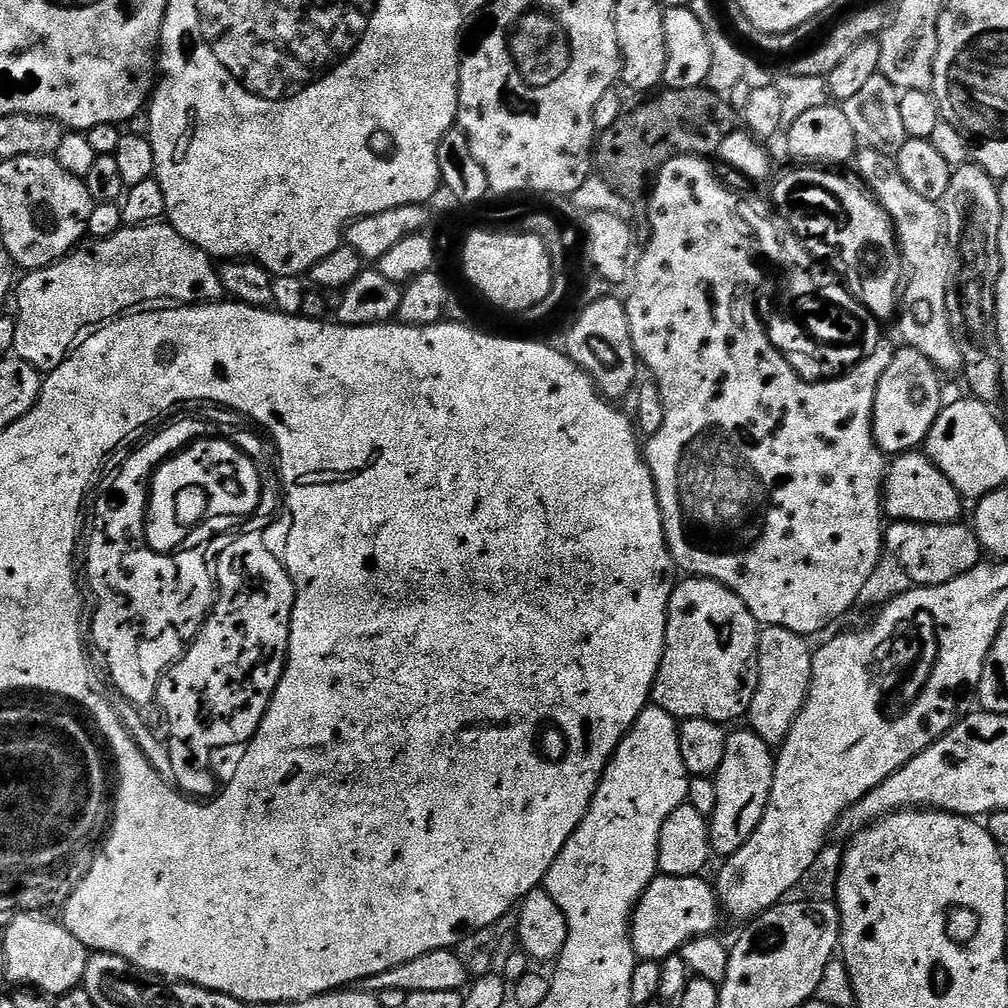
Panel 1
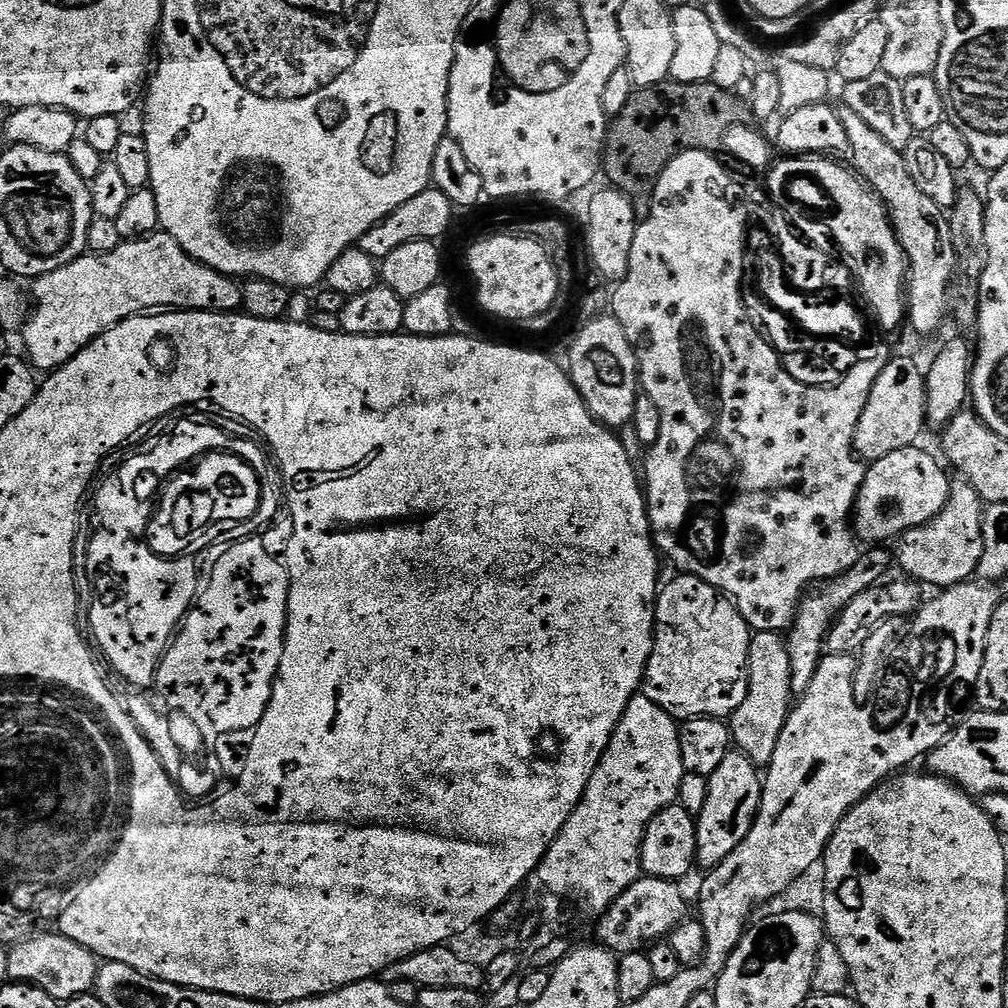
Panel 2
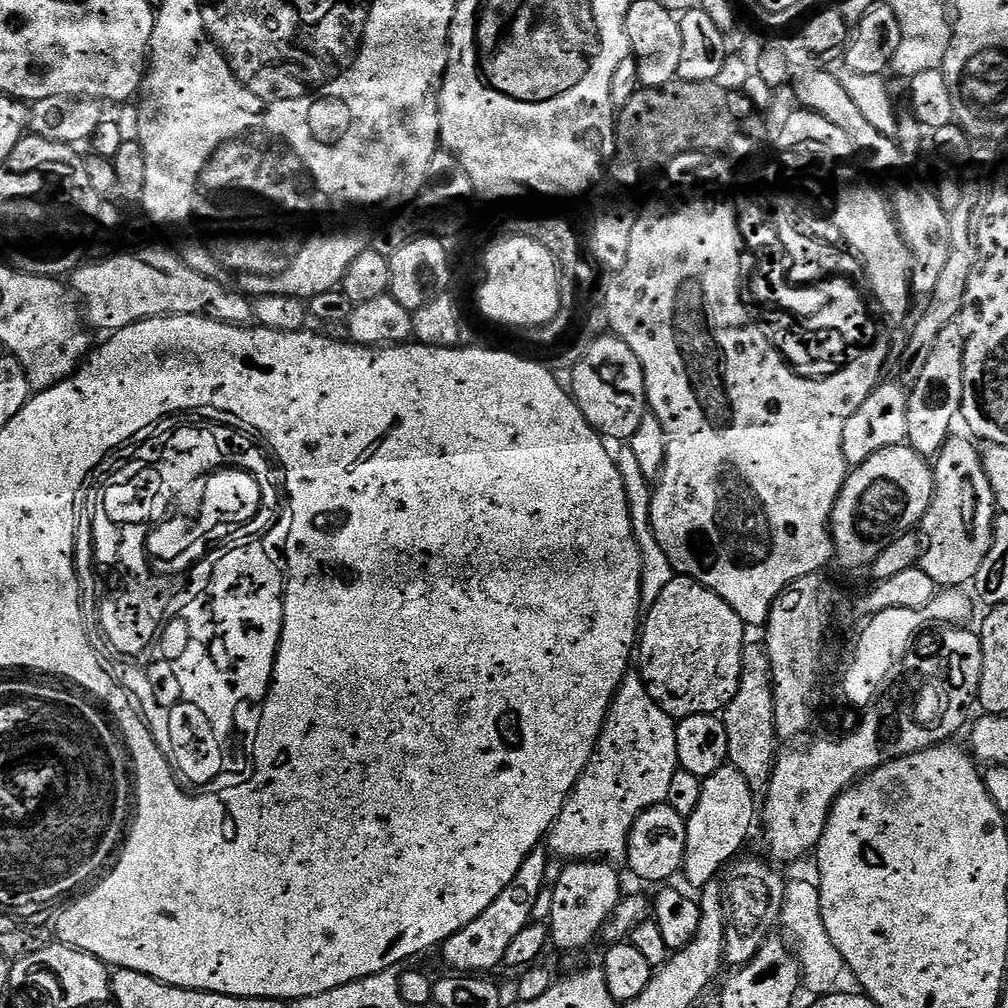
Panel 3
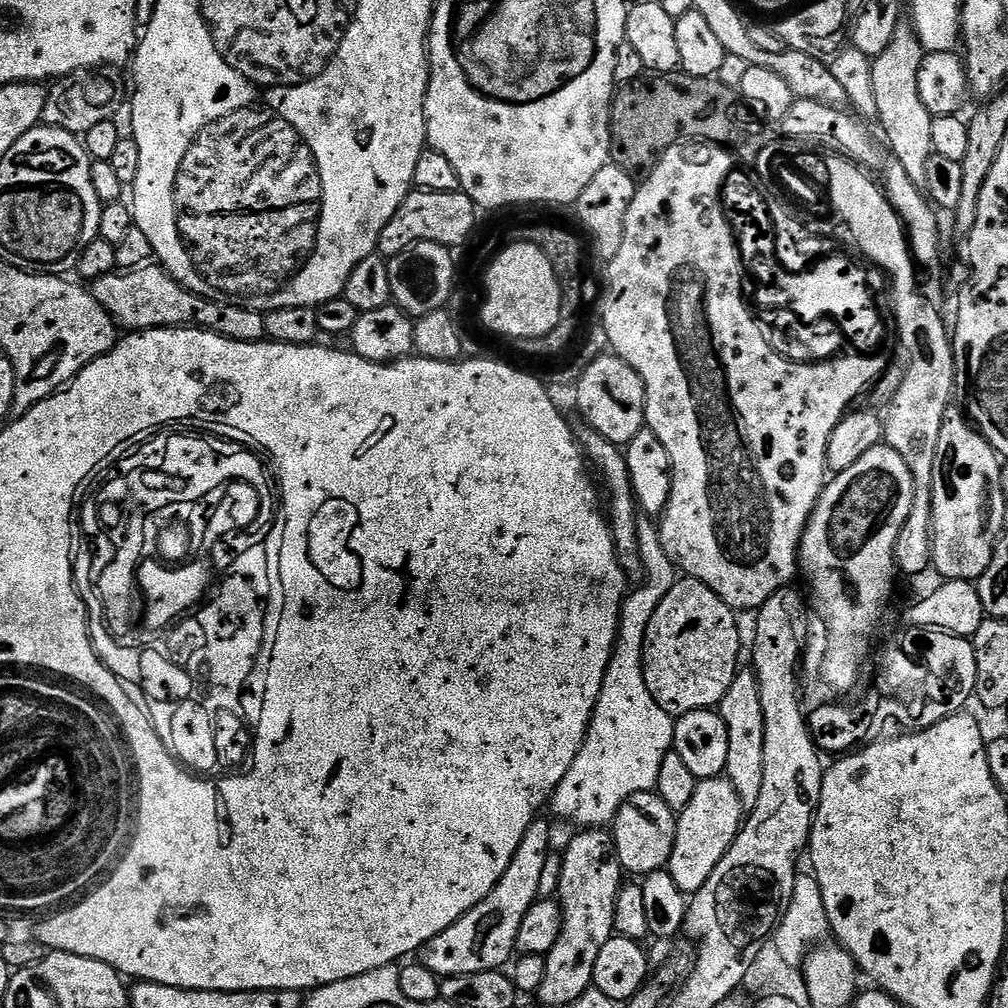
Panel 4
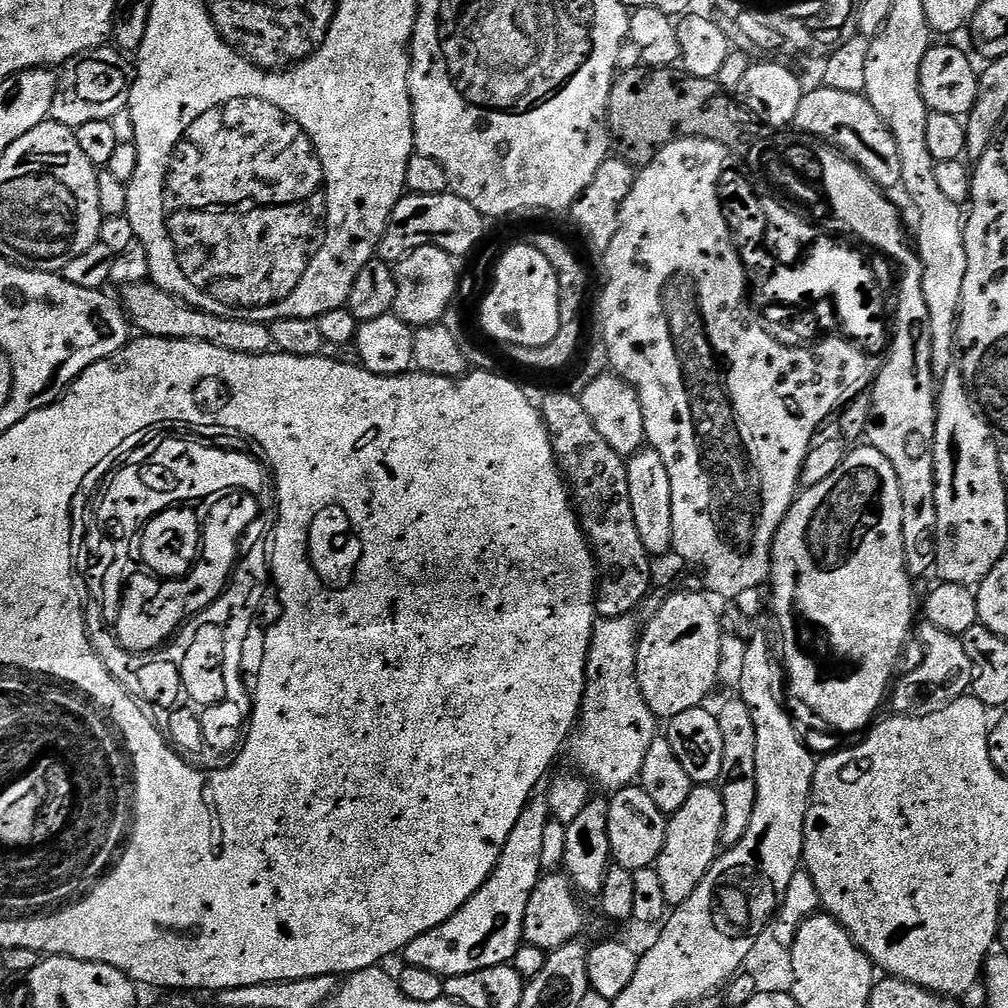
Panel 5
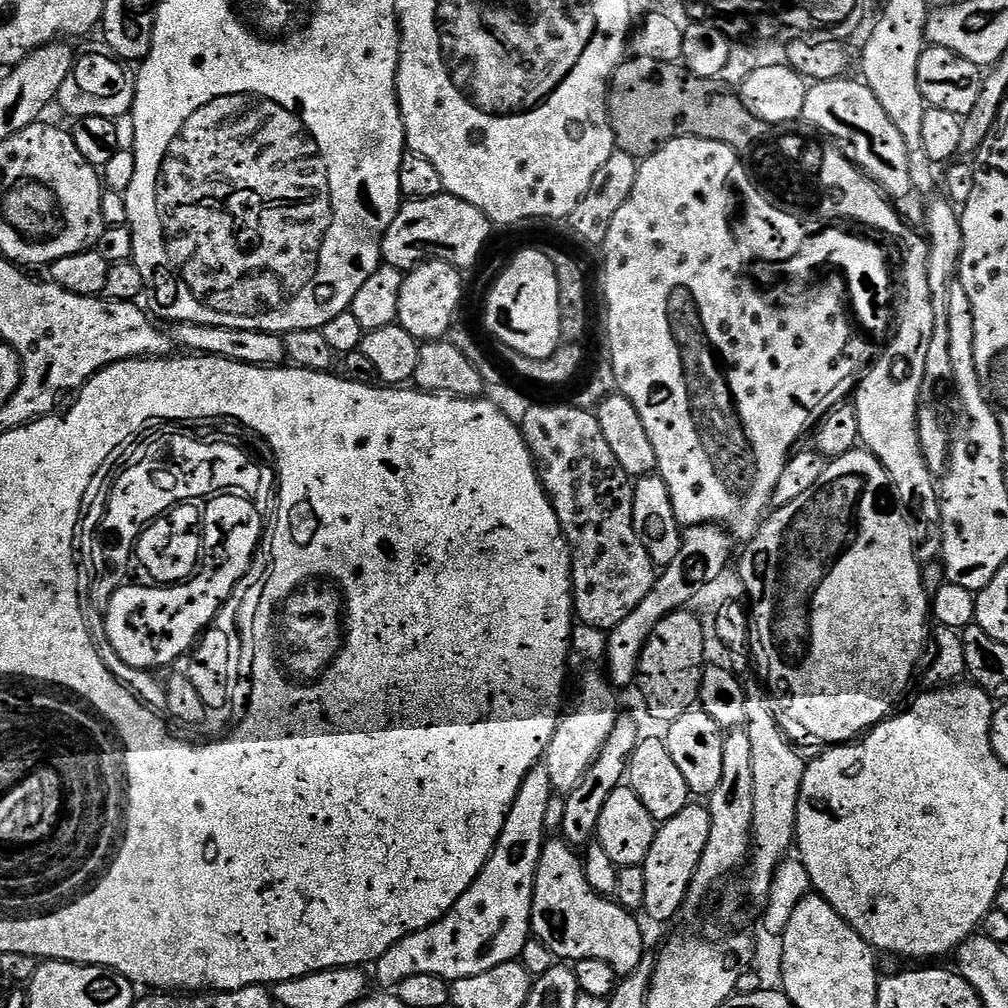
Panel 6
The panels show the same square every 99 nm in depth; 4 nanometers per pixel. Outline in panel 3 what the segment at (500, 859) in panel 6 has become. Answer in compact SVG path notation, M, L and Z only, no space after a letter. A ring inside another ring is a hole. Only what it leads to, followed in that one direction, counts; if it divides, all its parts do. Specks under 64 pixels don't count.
M543 847L534 849L522 862L522 870L514 874L514 882L510 882L510 886L506 886L506 890L502 890L502 894L498 894L498 898L494 898L494 902L490 902L490 906L486 906L486 910L482 910L482 914L474 918L474 922L470 922L470 926L458 930L458 934L444 941L442 951L445 962L452 967L449 969L460 974L488 974L491 973L491 968L504 964L504 955L510 942L514 942L514 937L526 925L533 923L532 911L535 910L540 895L543 892L545 895L543 879L549 857Z

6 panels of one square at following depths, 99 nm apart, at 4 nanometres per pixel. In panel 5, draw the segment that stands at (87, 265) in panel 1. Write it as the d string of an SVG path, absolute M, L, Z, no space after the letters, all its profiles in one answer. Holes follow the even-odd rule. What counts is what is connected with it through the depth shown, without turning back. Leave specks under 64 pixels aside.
M151 282L123 289L122 307L127 312L129 321L135 327L137 324L139 331L146 336L210 342L214 346L222 346L222 350L234 350L238 354L251 356L262 356L273 351L269 325L249 320L231 320L192 308L184 300L179 300Z

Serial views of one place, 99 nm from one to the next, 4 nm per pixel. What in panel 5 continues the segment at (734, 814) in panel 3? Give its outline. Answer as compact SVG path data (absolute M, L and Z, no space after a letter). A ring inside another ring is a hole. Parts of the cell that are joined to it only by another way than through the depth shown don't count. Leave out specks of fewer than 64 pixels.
M716 786L693 787L690 798L686 798L686 806L671 813L664 849L654 865L658 878L662 878L662 890L669 906L686 902L686 898L698 890L702 878L706 878L712 863L722 851L725 818L726 806L722 804L722 794Z

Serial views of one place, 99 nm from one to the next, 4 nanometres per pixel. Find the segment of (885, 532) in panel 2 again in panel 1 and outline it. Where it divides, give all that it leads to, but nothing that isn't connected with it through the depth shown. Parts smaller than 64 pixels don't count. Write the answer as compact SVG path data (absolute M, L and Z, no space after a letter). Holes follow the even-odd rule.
M923 451L902 452L887 465L882 489L882 512L889 521L909 524L955 524L961 519L960 491L934 466Z

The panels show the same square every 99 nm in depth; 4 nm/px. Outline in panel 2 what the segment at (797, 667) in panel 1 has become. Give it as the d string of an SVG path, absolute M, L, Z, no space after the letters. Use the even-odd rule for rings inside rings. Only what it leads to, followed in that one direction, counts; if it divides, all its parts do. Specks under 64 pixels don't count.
M753 632L748 655L748 689L742 706L730 717L732 743L746 753L750 762L767 766L774 758L774 746L778 746L778 734L786 726L786 718L794 707L790 650L787 639L778 632Z

